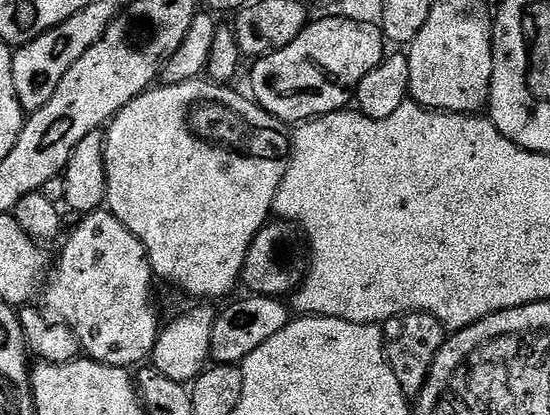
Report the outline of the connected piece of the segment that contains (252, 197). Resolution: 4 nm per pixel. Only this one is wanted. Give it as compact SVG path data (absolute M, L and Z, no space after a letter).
M198 80L183 84L154 85L140 94L127 108L123 108L109 123L104 131L105 136L105 171L107 172L107 192L105 200L110 214L118 218L135 237L145 245L149 263L154 275L173 286L181 286L181 290L193 300L213 300L209 298L228 299L236 286L241 282L241 273L247 260L247 252L255 240L255 236L270 221L273 214L273 201L279 192L279 184L283 184L283 176L287 176L289 155L291 153L291 134L286 123L271 116L262 106L258 106L252 97L244 98L241 94L229 90L228 85L212 80Z

